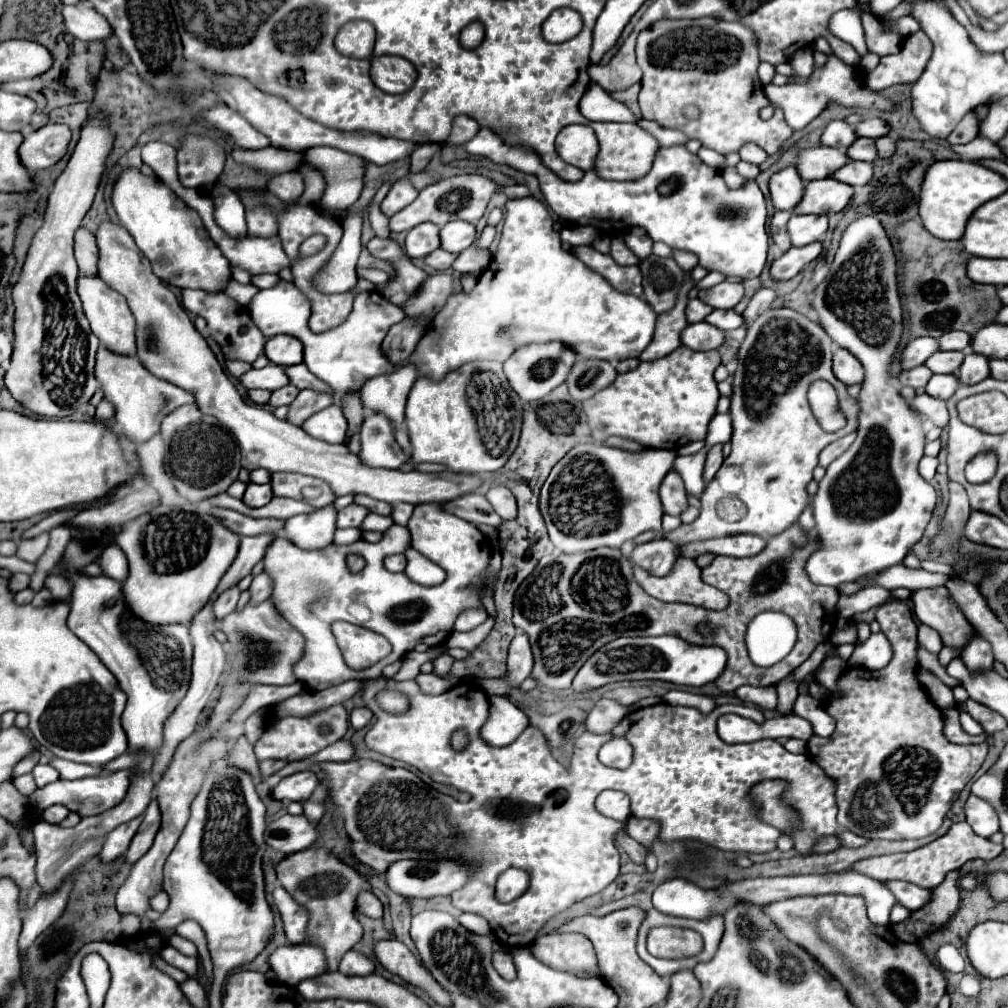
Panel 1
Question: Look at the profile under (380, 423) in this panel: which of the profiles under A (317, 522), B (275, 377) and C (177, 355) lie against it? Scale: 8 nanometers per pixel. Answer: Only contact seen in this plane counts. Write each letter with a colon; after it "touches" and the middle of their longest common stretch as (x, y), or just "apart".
A: apart
B: apart
C: touches (374, 465)

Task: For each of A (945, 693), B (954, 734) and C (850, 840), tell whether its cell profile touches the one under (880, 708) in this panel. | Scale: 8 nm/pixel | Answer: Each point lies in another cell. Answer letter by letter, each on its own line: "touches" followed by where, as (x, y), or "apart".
A: touches (927, 690)
B: touches (951, 740)
C: touches (855, 833)

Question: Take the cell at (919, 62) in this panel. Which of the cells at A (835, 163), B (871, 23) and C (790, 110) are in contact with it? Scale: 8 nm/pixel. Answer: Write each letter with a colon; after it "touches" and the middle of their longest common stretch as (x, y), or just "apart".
A: apart
B: touches (895, 52)
C: touches (868, 86)

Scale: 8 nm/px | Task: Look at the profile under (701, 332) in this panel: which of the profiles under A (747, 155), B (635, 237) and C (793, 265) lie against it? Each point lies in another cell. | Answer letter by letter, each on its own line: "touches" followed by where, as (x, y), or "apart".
A: apart
B: apart
C: apart

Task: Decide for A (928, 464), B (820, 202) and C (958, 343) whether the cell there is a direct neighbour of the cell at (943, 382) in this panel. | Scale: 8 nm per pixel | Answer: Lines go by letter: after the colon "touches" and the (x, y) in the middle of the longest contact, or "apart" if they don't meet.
A: apart
B: apart
C: apart

